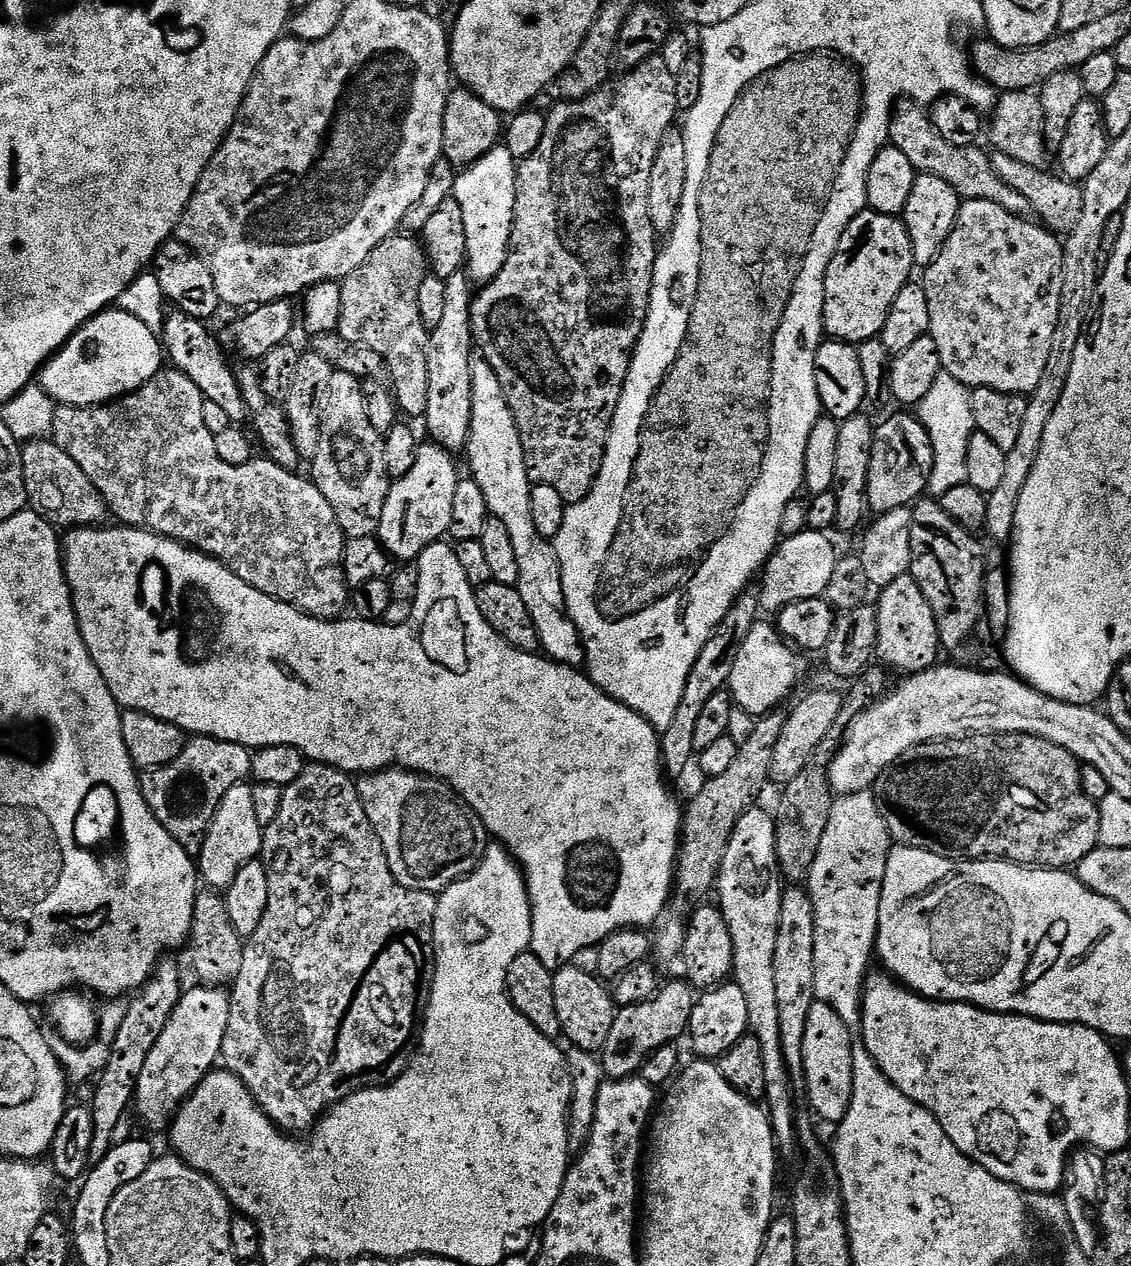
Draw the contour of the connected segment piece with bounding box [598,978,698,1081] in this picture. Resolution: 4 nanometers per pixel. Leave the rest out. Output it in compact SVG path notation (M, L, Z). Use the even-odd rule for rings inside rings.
M684 978L672 980L663 985L655 996L641 1004L631 1004L617 1011L614 1018L614 1026L610 1026L610 1035L606 1038L603 1048L598 1053L598 1061L603 1069L603 1075L610 1080L627 1080L628 1077L637 1075L643 1069L644 1063L658 1050L667 1044L676 1044L687 1033L688 1023L692 1008L698 999L693 987Z

